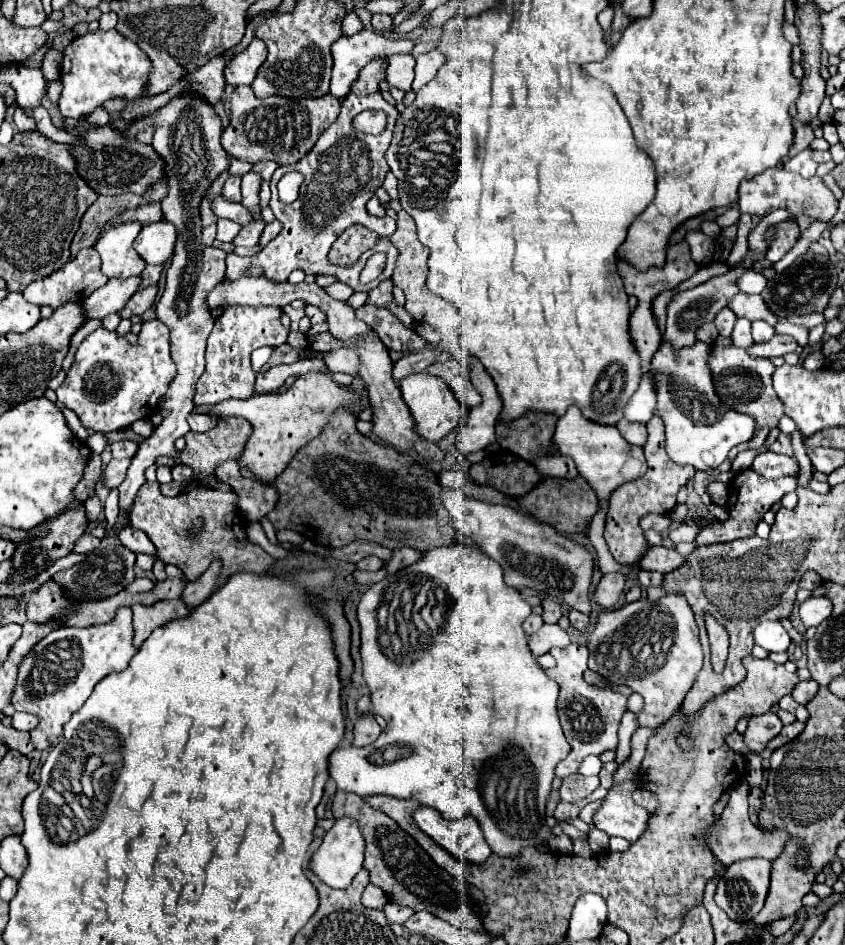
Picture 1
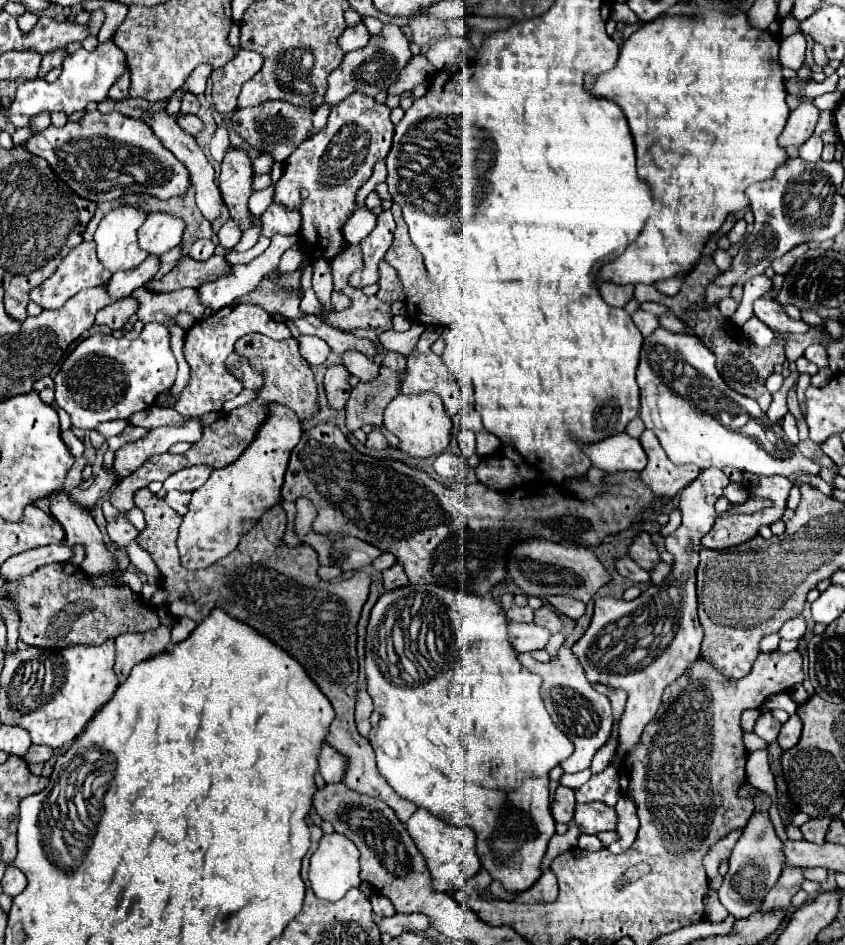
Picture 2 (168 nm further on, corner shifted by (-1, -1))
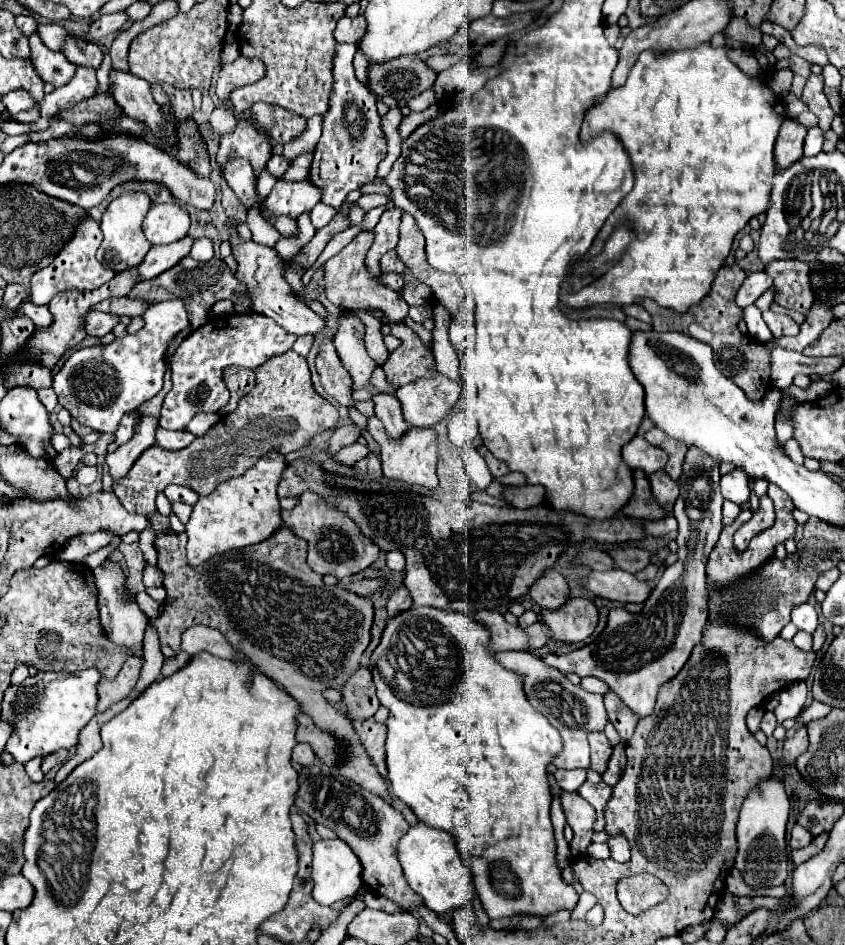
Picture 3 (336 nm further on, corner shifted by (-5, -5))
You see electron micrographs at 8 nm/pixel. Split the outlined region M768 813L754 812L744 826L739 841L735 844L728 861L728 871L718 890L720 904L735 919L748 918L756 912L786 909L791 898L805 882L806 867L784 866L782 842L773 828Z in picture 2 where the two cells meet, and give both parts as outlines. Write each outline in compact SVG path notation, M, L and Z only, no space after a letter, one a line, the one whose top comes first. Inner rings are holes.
M754 812L744 826L739 841L735 844L728 861L728 871L718 890L720 904L735 919L748 918L761 911L764 898L775 886L784 869L782 842L773 828L768 813Z
M806 867L787 868L781 872L777 883L766 894L761 911L786 909L791 905L791 898L799 892L801 884L805 882L804 871Z

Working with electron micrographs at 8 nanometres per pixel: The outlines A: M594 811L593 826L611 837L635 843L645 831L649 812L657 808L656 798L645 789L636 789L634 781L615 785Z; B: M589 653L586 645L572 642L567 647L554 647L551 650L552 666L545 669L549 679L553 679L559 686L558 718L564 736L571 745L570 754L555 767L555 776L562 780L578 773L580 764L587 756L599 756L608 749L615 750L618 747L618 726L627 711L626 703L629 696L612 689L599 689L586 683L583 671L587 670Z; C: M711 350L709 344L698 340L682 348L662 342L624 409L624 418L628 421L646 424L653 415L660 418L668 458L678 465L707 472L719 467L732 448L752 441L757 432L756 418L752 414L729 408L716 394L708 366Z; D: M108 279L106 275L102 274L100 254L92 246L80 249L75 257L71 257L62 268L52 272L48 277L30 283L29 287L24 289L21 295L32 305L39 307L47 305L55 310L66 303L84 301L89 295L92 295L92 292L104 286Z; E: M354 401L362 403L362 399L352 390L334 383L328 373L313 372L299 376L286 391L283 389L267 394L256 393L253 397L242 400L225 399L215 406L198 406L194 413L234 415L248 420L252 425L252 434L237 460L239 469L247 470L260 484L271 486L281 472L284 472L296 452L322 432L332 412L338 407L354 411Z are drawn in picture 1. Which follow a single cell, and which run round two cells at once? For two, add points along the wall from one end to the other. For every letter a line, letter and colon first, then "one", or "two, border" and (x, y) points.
A: two, border (636, 789), (632, 793), (632, 799), (648, 812)
B: one
C: two, border (646, 370), (650, 373), (655, 390), (654, 414)
D: one
E: one

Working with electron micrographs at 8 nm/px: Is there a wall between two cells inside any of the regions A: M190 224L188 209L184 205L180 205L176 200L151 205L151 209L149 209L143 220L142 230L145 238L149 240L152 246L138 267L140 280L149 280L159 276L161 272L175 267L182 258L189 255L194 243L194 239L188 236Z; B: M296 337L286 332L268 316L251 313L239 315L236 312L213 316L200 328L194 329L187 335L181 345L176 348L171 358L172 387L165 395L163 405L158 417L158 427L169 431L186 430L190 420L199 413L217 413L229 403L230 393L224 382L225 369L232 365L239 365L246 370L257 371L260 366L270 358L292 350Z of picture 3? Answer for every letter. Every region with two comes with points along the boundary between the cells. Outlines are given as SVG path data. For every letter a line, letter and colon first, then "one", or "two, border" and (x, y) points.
A: two, border (187, 235), (171, 243), (152, 245)
B: one

